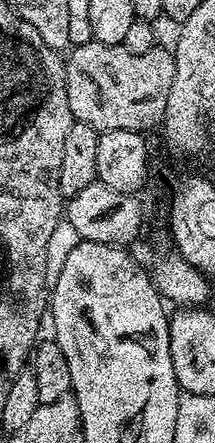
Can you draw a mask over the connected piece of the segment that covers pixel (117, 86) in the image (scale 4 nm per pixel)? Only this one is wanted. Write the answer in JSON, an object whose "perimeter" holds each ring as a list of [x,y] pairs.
{"perimeter":[[[92,40],[75,46],[68,55],[64,86],[75,120],[94,127],[99,134],[110,131],[147,134],[148,129],[155,125],[157,128],[163,122],[176,70],[176,54],[171,48],[157,47],[145,53],[132,53],[123,45]]]}

